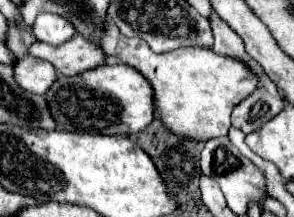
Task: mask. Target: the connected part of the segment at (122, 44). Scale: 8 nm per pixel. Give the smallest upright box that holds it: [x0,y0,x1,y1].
[102,23,256,141]

